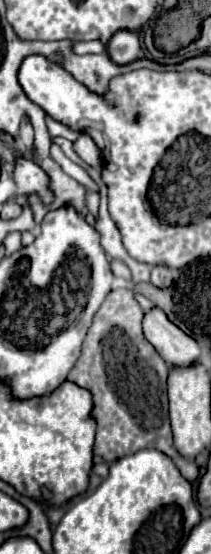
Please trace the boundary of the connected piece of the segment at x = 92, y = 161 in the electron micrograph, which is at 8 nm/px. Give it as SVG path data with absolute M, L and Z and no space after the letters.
M80 134L78 140L74 142L74 152L76 152L84 162L88 162L90 166L94 166L94 168L100 168L100 166L102 166L100 150L98 150L98 146L94 144L94 140L92 140L90 136Z

